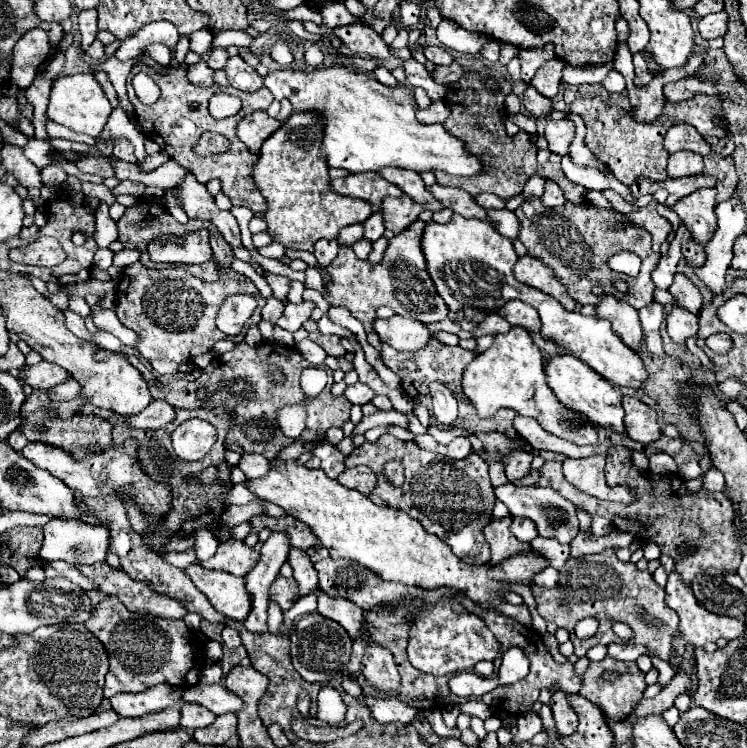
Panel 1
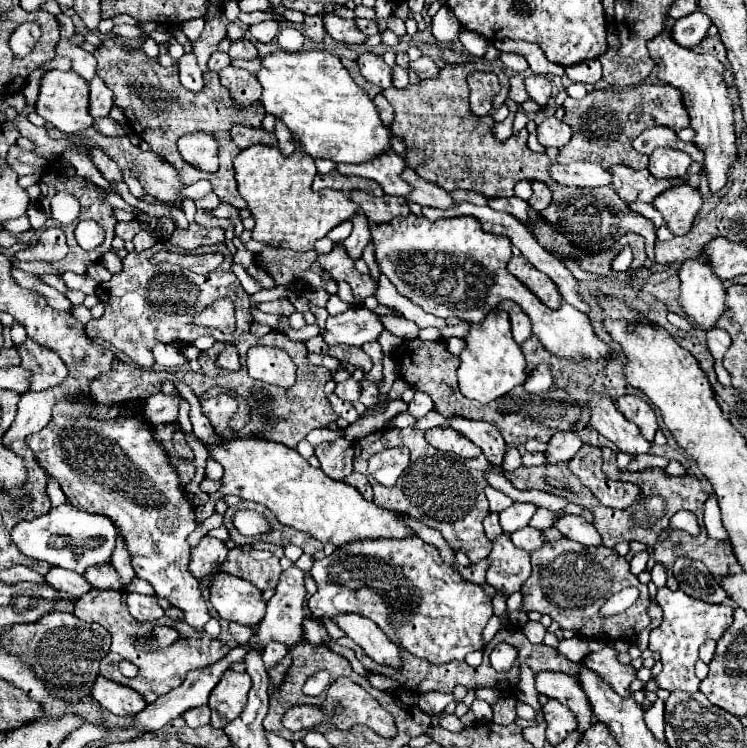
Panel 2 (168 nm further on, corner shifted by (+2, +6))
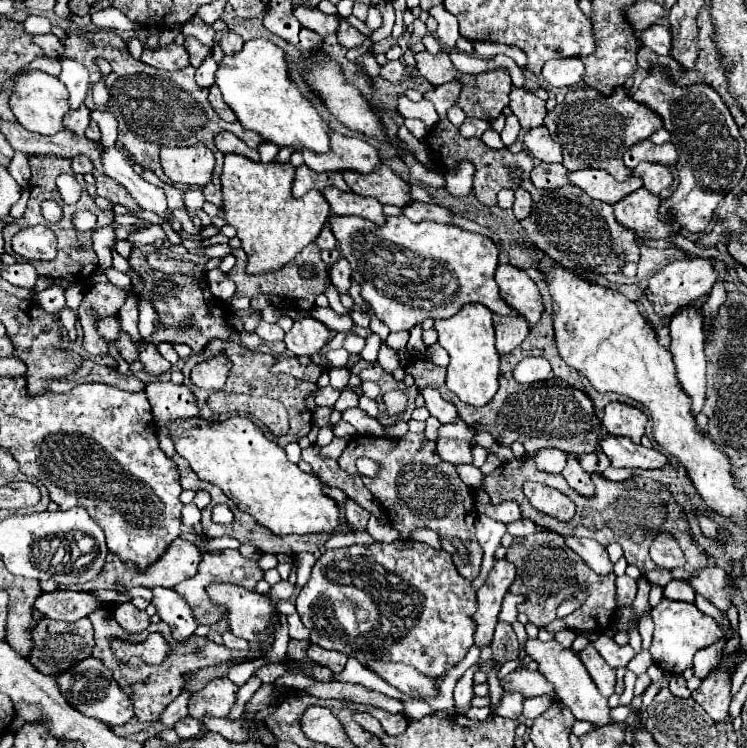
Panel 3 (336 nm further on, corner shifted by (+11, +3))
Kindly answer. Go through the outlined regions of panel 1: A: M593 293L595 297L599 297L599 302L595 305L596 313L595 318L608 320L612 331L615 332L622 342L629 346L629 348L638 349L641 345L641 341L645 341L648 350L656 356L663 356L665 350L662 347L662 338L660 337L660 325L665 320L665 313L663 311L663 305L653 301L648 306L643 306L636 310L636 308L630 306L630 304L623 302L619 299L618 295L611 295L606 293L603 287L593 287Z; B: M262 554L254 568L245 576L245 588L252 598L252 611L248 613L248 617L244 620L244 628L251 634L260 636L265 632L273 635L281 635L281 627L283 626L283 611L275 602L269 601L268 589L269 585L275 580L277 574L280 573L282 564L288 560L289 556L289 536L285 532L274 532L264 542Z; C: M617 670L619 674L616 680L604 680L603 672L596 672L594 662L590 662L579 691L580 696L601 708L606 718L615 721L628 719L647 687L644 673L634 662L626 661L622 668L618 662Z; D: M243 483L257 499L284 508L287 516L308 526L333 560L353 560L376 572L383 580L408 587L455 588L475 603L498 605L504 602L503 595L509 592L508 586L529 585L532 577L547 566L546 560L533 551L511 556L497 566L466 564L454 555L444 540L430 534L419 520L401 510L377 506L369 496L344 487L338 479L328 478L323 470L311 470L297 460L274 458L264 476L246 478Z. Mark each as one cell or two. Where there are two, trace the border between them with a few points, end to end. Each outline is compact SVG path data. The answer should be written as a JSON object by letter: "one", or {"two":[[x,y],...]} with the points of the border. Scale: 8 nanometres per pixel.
{"A":{"two":[[638,310],[638,319],[644,339]]},"B":{"two":[[269,601],[266,609],[268,631]]},"C":"one","D":"one"}

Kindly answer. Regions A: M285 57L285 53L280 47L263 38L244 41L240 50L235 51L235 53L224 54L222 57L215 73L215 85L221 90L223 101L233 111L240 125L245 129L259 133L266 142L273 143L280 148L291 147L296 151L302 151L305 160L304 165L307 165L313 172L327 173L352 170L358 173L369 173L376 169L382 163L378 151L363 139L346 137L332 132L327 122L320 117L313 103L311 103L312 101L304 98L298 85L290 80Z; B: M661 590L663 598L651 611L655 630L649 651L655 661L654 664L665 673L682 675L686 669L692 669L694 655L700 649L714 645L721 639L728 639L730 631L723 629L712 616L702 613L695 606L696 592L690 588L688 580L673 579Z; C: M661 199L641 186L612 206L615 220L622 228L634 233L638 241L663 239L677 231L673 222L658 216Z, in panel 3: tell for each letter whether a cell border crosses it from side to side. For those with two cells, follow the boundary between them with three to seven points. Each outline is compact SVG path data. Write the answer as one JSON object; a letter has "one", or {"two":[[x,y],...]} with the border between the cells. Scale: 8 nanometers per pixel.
{"A":{"two":[[331,132],[328,134],[329,148],[327,152],[317,153],[306,147],[301,150]]},"B":{"two":[[663,598],[679,599],[693,603]]},"C":"one"}

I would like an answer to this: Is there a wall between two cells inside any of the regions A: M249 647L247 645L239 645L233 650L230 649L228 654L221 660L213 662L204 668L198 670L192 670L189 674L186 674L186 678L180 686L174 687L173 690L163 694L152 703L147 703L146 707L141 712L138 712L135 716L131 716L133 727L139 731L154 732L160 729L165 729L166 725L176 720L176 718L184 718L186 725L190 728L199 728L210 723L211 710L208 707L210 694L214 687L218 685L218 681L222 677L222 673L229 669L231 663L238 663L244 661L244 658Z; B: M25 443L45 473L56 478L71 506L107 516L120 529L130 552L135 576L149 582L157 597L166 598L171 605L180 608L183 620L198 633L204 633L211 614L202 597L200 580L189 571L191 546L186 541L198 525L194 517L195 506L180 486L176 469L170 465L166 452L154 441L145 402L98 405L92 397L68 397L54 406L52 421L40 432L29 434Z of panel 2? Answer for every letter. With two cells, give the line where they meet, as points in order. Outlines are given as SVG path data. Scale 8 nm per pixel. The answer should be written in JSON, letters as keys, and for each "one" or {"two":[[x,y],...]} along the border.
{"A":{"two":[[206,705],[191,707],[181,716]]},"B":"one"}

